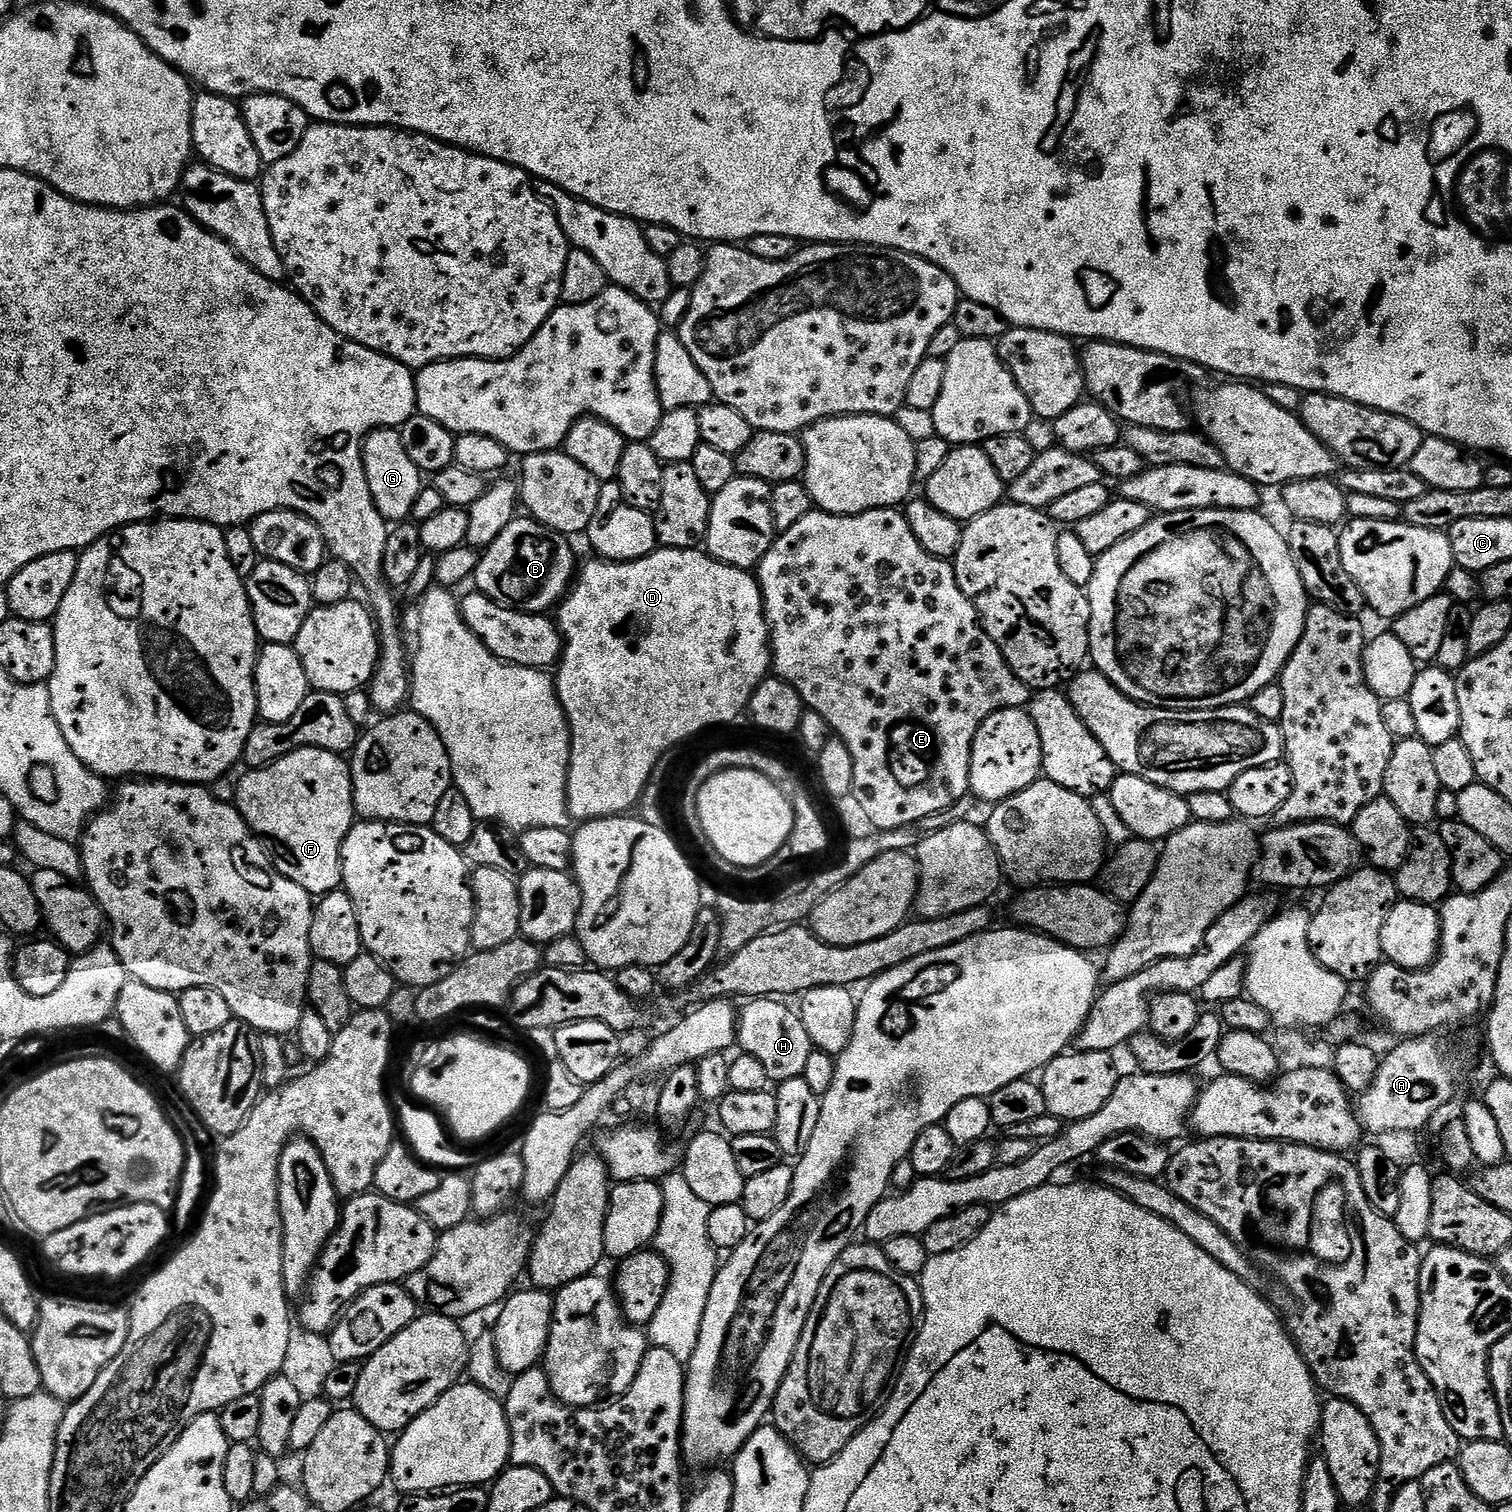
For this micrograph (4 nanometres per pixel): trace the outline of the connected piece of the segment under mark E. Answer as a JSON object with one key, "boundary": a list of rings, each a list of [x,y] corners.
{"boundary":[[[875,508],[869,512],[859,512],[857,516],[835,516],[832,512],[813,510],[810,514],[806,514],[806,518],[802,518],[802,522],[797,522],[795,526],[790,526],[790,530],[777,535],[768,553],[760,559],[758,579],[760,582],[760,593],[764,595],[764,616],[768,619],[772,668],[775,675],[779,679],[785,680],[790,686],[794,686],[794,690],[800,695],[800,699],[804,701],[805,705],[811,711],[822,714],[822,718],[826,718],[826,722],[832,727],[833,733],[846,742],[846,746],[850,750],[850,758],[854,758],[854,786],[852,787],[851,799],[853,801],[856,800],[855,807],[864,813],[864,818],[869,819],[876,830],[882,832],[892,831],[895,828],[904,827],[908,823],[918,822],[919,819],[946,811],[954,806],[963,795],[968,794],[970,792],[968,783],[970,782],[972,743],[982,726],[982,722],[986,722],[986,718],[990,718],[990,714],[994,714],[1003,708],[1024,708],[1030,700],[1030,689],[1008,667],[1008,663],[1004,661],[1004,655],[1000,653],[998,646],[986,634],[984,627],[980,625],[980,615],[976,613],[976,607],[970,602],[970,598],[966,598],[966,594],[962,594],[962,590],[958,586],[955,567],[949,561],[942,558],[934,558],[934,554],[926,554],[926,550],[922,550],[922,542],[918,542],[918,538],[914,538],[914,530],[910,530],[903,511],[896,508]]]}

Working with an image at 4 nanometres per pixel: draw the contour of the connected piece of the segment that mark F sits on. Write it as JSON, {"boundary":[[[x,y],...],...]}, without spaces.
{"boundary":[[[299,748],[267,764],[265,768],[245,771],[242,782],[238,782],[234,806],[257,837],[270,845],[276,869],[290,878],[290,882],[298,882],[298,886],[302,886],[302,890],[314,898],[335,892],[343,885],[342,846],[357,819],[356,804],[352,801],[352,769],[343,755],[321,748]]]}

